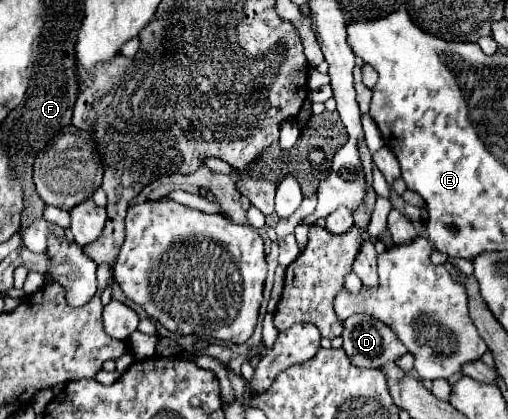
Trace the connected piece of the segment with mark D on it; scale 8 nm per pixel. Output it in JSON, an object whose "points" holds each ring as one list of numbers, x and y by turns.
{"points":[[370,314,346,318,342,340,350,360,362,368,380,368,382,362,398,360,408,352,398,336]]}

